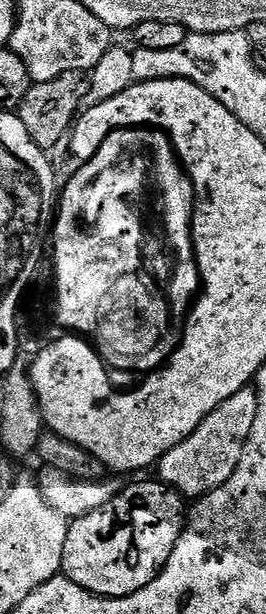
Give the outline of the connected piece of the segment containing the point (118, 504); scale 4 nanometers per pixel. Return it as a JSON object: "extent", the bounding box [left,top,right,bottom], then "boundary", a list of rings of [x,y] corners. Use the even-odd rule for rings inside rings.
{"extent":[62,480,184,598],"boundary":[[[160,480],[154,482],[133,482],[131,481],[121,492],[112,500],[108,500],[108,504],[104,504],[104,508],[96,508],[96,512],[88,512],[88,516],[80,516],[73,519],[67,525],[66,539],[64,540],[64,560],[62,561],[62,574],[70,578],[76,584],[80,584],[80,588],[84,588],[88,594],[96,594],[100,598],[126,598],[130,594],[135,594],[140,588],[147,586],[154,579],[158,571],[164,568],[164,564],[168,560],[168,556],[172,556],[172,548],[176,548],[176,544],[182,535],[182,527],[184,525],[184,499],[177,490],[173,490],[171,486],[166,486]]]}

